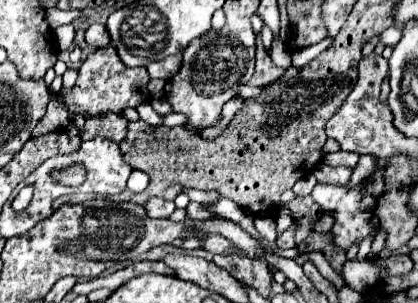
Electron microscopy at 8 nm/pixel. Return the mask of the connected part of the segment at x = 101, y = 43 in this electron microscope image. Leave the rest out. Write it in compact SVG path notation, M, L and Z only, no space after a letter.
M91 24L85 32L85 40L89 46L95 48L107 48L111 44L111 36L103 24Z

